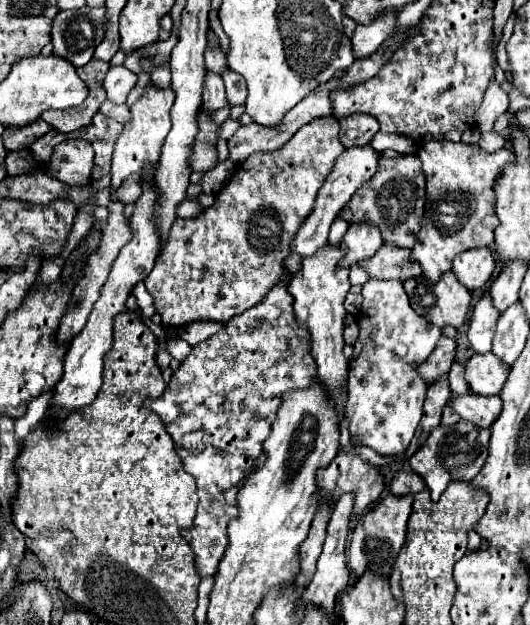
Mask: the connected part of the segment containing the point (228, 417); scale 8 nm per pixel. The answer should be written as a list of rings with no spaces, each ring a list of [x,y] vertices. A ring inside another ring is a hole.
[[[277,284],[255,308],[235,316],[225,324],[223,330],[193,346],[189,358],[181,362],[181,368],[173,374],[165,392],[157,400],[149,402],[151,412],[165,422],[165,428],[175,442],[177,456],[183,460],[185,472],[189,472],[197,482],[197,516],[193,528],[185,530],[183,536],[195,552],[195,568],[199,578],[215,576],[217,564],[227,550],[227,522],[231,520],[227,508],[237,506],[237,490],[243,478],[249,474],[251,460],[261,454],[261,446],[271,434],[283,392],[309,388],[315,384],[315,380],[317,368],[313,358],[307,354],[307,330],[295,320],[293,300],[287,292],[287,286]]]

